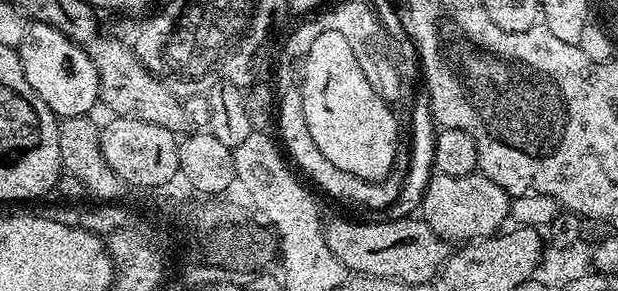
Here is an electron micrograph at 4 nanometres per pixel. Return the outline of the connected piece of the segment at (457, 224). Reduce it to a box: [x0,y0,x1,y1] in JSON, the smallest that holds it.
[421,173,512,245]

